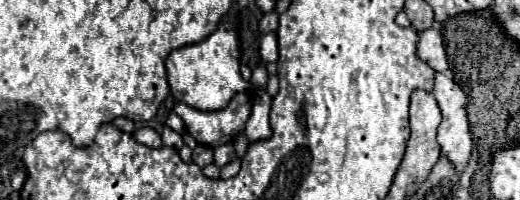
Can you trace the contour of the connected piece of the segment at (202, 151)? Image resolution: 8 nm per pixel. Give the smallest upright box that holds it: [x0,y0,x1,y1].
[193,144,213,166]

